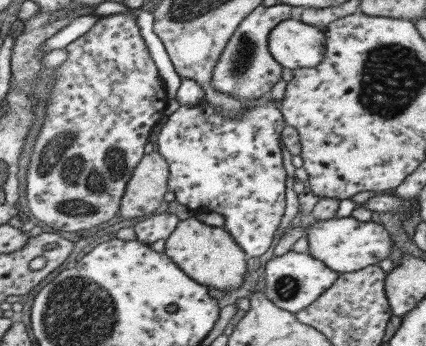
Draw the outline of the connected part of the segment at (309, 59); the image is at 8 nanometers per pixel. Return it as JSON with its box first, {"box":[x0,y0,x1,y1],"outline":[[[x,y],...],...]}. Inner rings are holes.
{"box":[267,19,325,68],"outline":[[[285,19],[270,30],[267,48],[283,68],[314,67],[325,52],[323,30],[300,20]]]}

